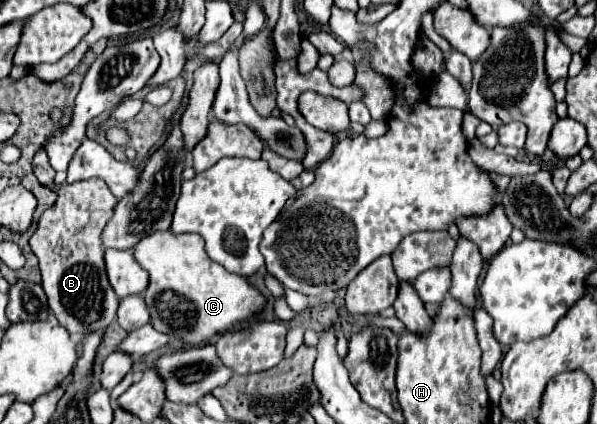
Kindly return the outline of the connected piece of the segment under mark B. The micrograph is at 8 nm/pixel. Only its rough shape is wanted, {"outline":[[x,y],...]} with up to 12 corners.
{"outline":[[102,179],[58,189],[30,247],[58,323],[106,329],[118,297]]}

